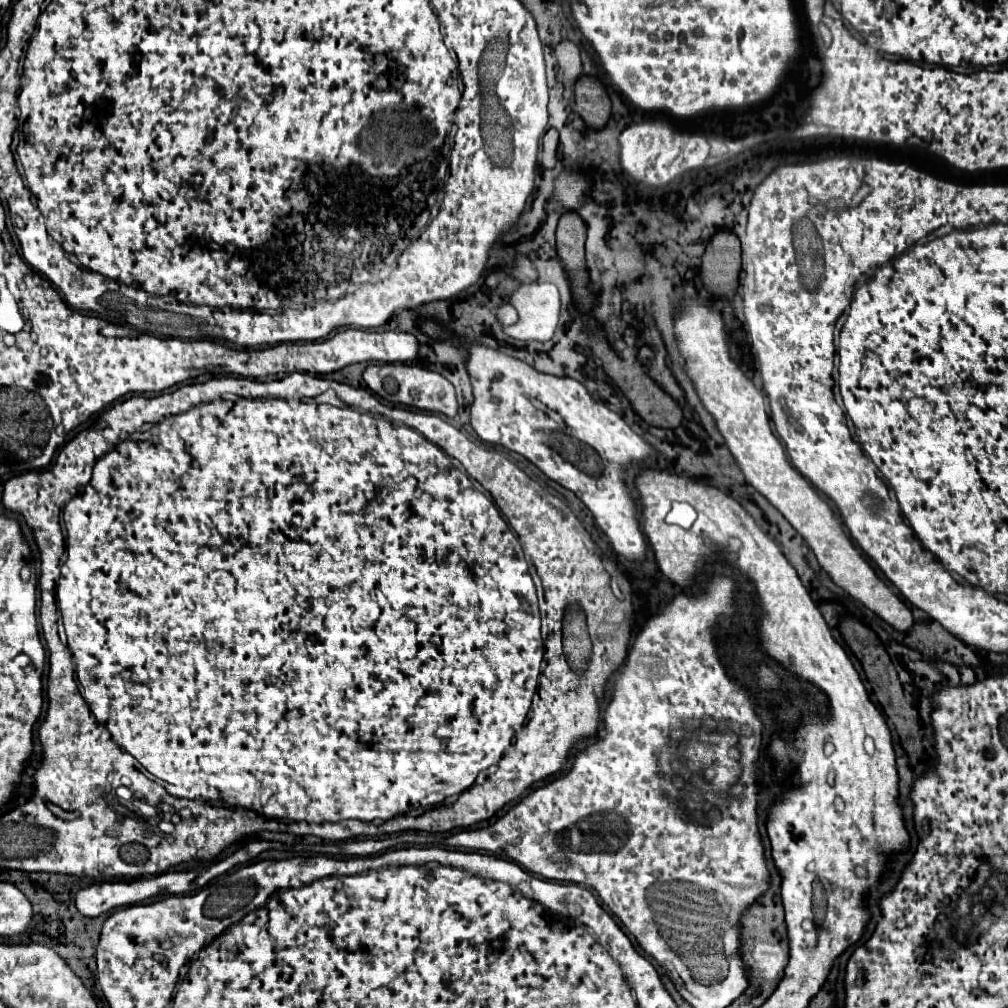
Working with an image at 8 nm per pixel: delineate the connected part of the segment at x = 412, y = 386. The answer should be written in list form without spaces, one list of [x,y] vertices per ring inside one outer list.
[[[369,365],[363,371],[363,379],[367,383],[367,387],[377,393],[381,399],[389,401],[389,403],[397,403],[397,405],[409,405],[409,407],[417,407],[417,409],[425,409],[425,411],[435,411],[435,413],[443,413],[447,417],[455,417],[457,415],[457,399],[455,399],[455,389],[453,385],[439,373],[429,371],[429,369],[421,369],[417,365]]]

